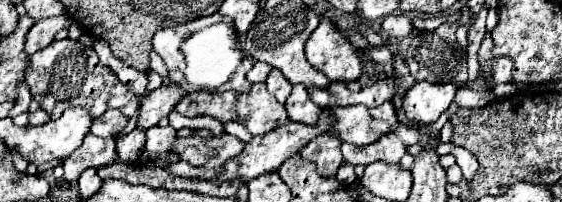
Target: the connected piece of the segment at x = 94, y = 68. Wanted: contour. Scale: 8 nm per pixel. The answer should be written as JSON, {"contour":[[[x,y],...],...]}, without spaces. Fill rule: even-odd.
{"contour":[[[71,38],[55,40],[47,48],[29,56],[25,82],[33,98],[53,120],[57,120],[63,114],[63,110],[73,106],[81,106],[93,116],[101,116],[105,110],[115,108],[127,118],[131,118],[139,106],[139,98],[131,90],[127,90],[109,68],[99,64],[95,50]]]}

